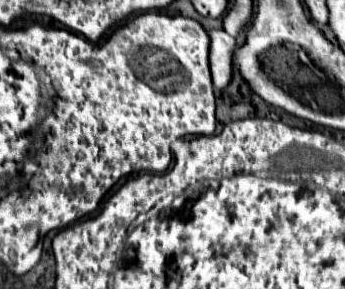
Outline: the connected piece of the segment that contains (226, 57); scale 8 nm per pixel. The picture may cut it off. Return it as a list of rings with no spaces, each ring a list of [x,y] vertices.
[[[208,30],[210,36],[210,74],[214,86],[226,88],[232,78],[232,52],[236,48],[236,40],[228,36],[224,30]]]

